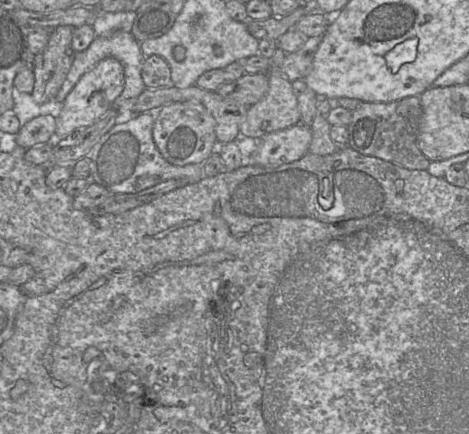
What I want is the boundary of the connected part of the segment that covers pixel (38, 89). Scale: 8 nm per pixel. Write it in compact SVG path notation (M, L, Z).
M63 25L53 28L46 47L34 56L34 101L44 104L53 100L70 70L75 52L71 41L74 28Z

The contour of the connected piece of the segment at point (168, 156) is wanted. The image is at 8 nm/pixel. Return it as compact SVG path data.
M175 102L157 111L152 135L159 152L170 164L175 166L203 164L219 146L215 126L215 119L200 102Z

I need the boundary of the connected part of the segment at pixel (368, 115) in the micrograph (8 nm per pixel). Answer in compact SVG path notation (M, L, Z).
M420 96L394 102L363 102L352 112L348 127L348 146L361 154L374 156L407 169L427 170L430 160L418 148L422 116Z

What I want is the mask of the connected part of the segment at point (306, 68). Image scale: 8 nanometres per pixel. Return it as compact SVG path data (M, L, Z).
M323 35L309 37L299 50L285 55L282 62L282 72L289 81L305 79L311 72L314 55L322 38Z

